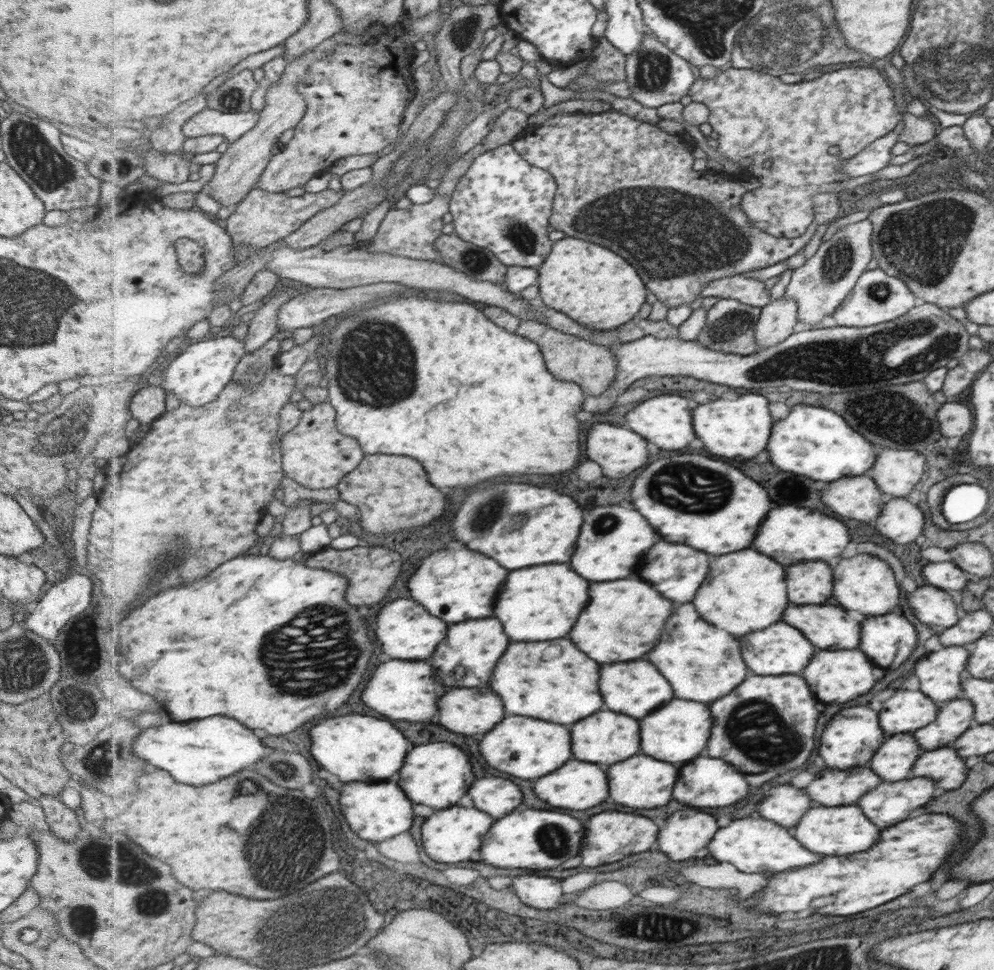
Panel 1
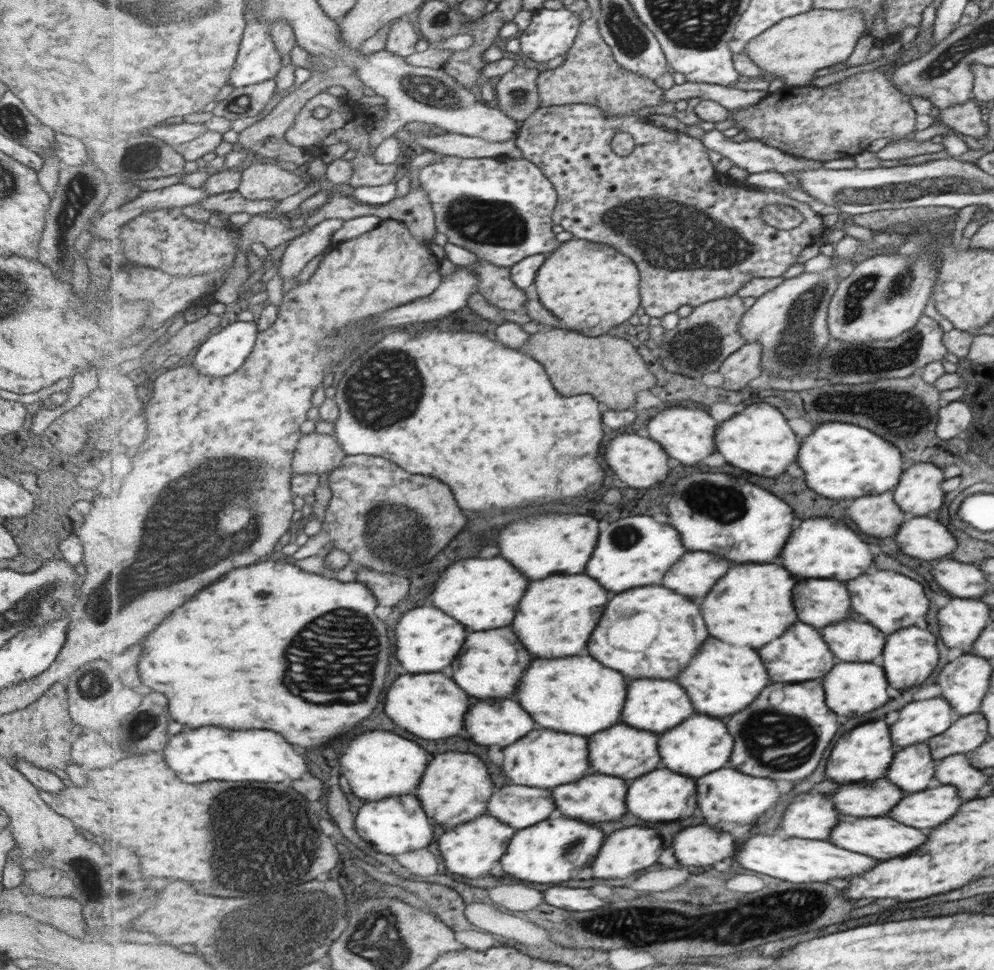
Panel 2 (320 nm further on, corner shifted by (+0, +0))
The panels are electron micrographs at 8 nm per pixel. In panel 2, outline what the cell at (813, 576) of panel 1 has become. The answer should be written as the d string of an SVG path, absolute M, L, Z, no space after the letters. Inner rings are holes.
M821 578L797 582L797 614L801 614L799 622L809 622L809 626L823 628L827 624L835 624L835 622L845 620L849 614L849 608L851 608L849 594L841 582L821 580Z

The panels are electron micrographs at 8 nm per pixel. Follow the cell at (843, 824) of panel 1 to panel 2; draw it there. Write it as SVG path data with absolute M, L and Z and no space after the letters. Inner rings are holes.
M853 818L853 820L845 820L845 822L836 824L829 833L827 841L837 842L837 846L845 846L845 850L869 854L871 858L877 858L877 860L887 860L887 858L895 858L901 854L909 854L911 850L921 846L925 840L927 840L925 832L911 828L911 826L903 826L891 818Z

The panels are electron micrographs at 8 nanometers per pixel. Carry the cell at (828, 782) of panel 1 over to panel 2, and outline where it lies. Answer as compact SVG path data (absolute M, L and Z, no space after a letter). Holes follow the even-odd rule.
M875 780L875 782L857 782L839 786L833 794L833 802L841 814L847 816L883 816L887 814L905 792L901 792L897 786L893 786L887 780Z

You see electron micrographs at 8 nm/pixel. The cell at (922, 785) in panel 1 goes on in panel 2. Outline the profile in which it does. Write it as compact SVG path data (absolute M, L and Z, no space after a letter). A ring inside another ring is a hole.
M939 786L905 796L901 804L893 808L893 814L889 814L889 818L905 822L905 826L935 828L941 822L949 820L957 812L959 804L961 800L953 786Z

